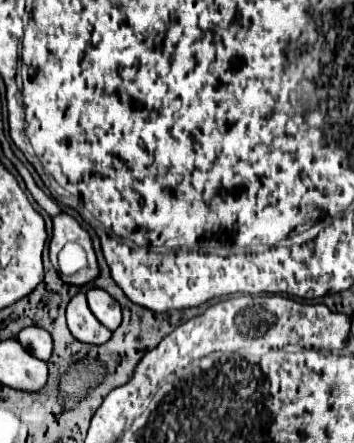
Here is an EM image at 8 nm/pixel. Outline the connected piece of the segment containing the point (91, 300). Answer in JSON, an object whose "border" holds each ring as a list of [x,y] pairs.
{"border":[[[90,289],[86,291],[86,299],[88,299],[88,307],[90,311],[94,313],[94,317],[104,325],[108,327],[110,331],[114,331],[120,321],[122,321],[122,313],[120,313],[120,305],[114,297],[110,297],[104,289]]]}

